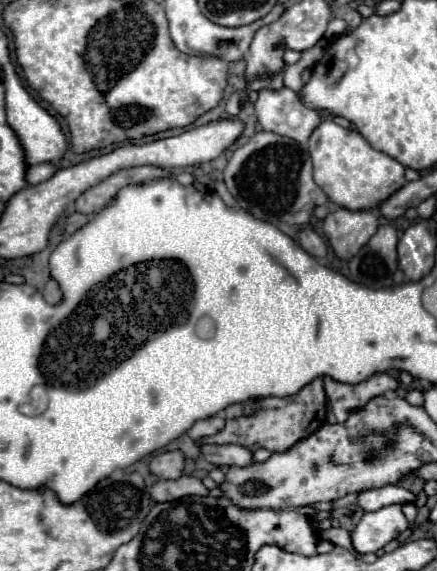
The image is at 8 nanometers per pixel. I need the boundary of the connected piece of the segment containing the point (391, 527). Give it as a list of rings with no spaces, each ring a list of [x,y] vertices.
[[[389,505],[373,513],[365,513],[359,525],[353,529],[353,547],[359,553],[375,553],[389,541],[397,539],[409,527],[401,505]]]

